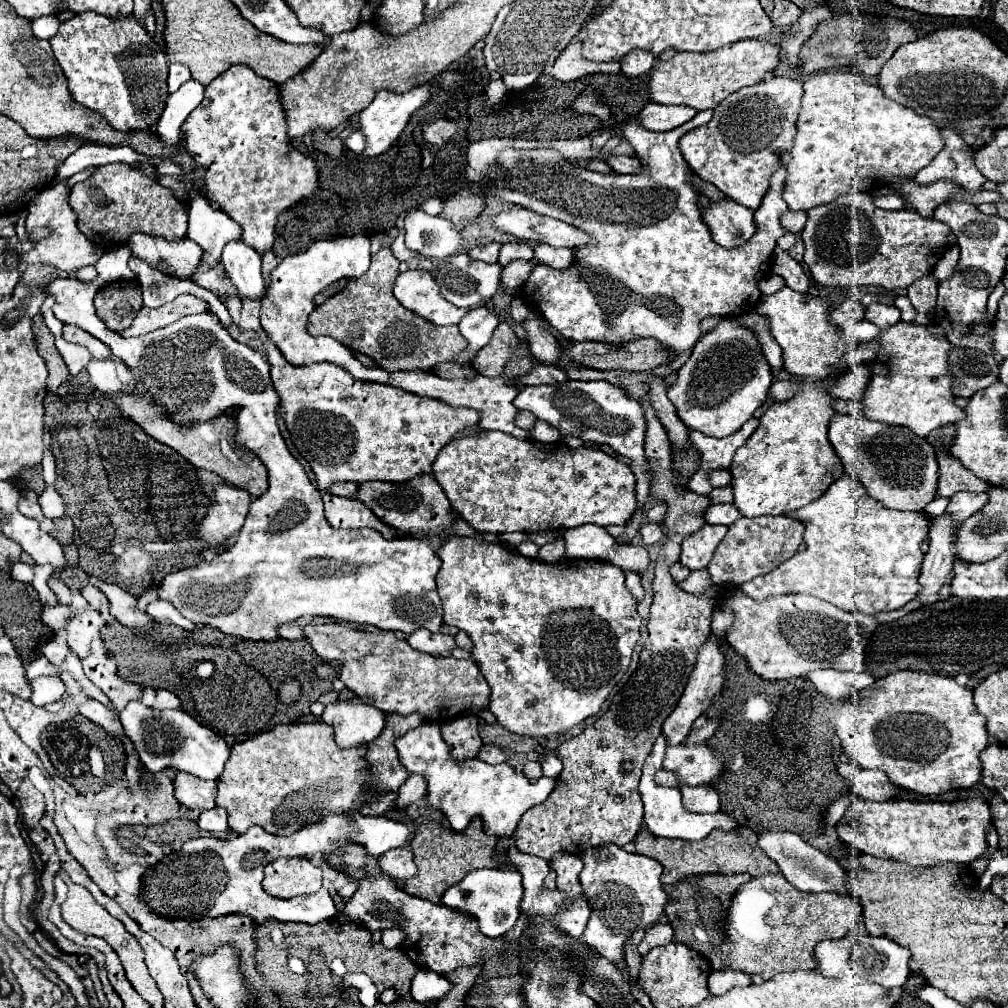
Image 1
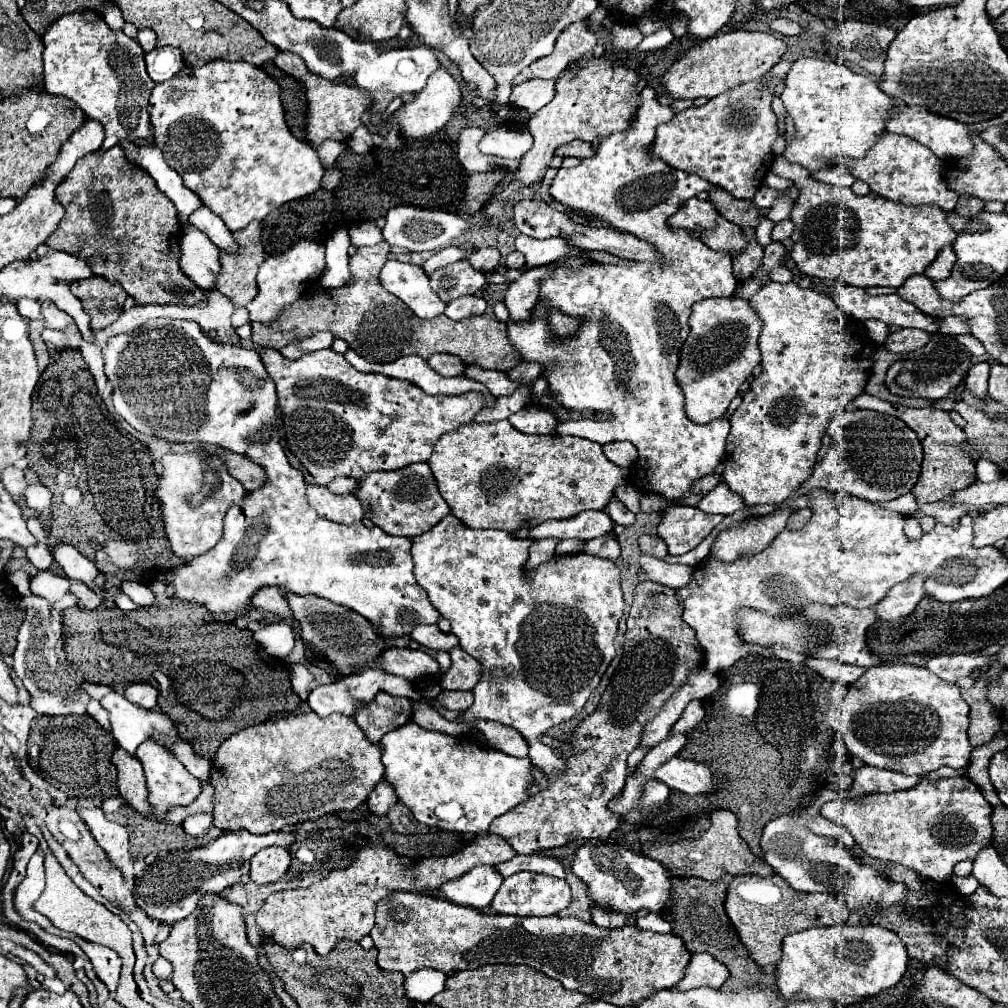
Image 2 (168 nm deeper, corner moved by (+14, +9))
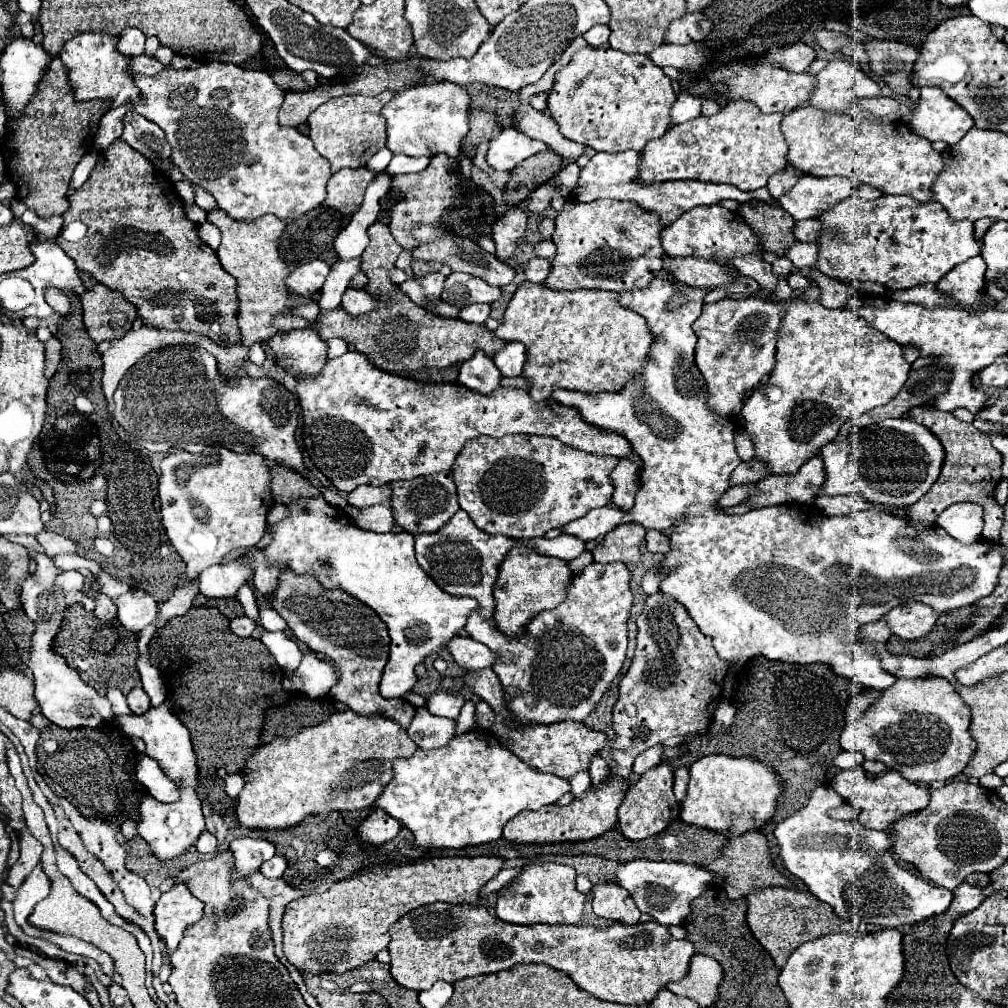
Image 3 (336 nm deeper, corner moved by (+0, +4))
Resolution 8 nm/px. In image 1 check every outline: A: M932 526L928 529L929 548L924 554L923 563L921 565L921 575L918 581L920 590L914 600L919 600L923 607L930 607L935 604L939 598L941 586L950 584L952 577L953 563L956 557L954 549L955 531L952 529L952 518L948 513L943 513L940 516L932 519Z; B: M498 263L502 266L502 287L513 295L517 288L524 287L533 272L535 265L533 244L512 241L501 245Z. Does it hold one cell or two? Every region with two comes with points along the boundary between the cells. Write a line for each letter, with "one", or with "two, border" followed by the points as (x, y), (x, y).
A: one
B: two, border (533, 261), (515, 259), (502, 267)

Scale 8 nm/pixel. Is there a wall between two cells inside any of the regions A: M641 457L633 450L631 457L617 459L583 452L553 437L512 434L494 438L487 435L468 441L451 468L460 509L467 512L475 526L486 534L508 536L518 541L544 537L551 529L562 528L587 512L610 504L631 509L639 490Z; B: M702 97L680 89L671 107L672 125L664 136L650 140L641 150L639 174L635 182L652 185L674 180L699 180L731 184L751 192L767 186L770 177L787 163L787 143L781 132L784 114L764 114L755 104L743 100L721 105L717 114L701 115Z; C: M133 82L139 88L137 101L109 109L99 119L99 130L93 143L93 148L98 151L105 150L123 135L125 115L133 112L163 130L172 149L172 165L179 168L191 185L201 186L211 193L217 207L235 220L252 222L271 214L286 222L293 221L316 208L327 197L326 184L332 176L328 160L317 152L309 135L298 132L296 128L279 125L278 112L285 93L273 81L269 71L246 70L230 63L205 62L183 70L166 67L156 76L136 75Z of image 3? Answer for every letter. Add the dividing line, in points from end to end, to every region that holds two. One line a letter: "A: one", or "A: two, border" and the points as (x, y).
A: two, border (618, 459), (609, 474), (613, 489), (612, 503)
B: two, border (702, 115), (687, 120), (672, 125)
C: one

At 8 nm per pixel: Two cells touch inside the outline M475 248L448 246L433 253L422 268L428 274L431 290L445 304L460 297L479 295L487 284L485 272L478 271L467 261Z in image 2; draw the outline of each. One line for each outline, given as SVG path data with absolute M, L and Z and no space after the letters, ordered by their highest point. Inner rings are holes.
M448 246L445 249L441 249L440 251L433 253L430 258L428 258L425 263L423 263L422 268L425 270L426 274L432 274L433 271L437 271L442 269L451 263L456 263L456 261L462 261L467 256L473 253L475 248L465 248L465 247L453 247Z
M465 258L428 274L431 290L445 304L460 297L479 295L487 284L485 272L478 271Z

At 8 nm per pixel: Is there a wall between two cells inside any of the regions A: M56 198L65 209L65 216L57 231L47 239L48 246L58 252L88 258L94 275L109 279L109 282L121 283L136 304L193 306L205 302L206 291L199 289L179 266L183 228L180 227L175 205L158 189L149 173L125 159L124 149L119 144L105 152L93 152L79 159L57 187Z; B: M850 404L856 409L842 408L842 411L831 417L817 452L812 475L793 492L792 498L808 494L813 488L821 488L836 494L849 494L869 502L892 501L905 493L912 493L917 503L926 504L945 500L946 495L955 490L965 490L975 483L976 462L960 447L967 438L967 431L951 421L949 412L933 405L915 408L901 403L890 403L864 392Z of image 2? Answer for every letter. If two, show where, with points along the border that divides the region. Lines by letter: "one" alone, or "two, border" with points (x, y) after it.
A: one
B: two, border (856, 409), (869, 408), (892, 414), (916, 434), (923, 455), (919, 476), (910, 492)

